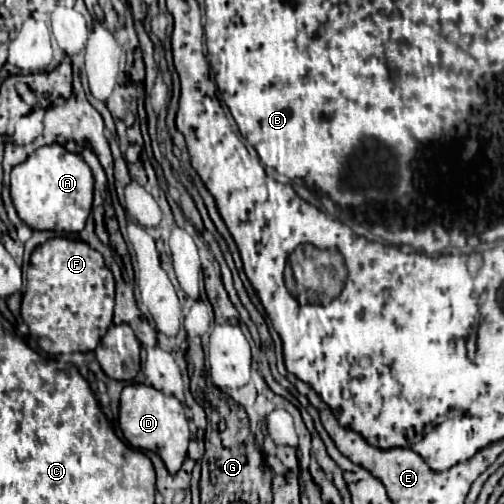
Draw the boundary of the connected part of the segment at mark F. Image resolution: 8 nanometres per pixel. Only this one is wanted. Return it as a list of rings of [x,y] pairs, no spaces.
[[[52,237],[34,249],[30,257],[30,267],[26,271],[26,279],[28,285],[22,297],[21,317],[28,325],[30,335],[36,339],[38,347],[50,355],[94,351],[98,341],[106,335],[108,327],[112,325],[114,309],[114,277],[110,269],[104,265],[102,255],[84,241]]]

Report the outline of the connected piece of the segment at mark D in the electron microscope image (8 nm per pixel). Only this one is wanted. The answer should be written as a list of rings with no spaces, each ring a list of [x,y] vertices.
[[[130,383],[122,389],[120,397],[120,415],[118,425],[126,437],[126,441],[136,449],[148,449],[162,457],[168,473],[178,473],[186,459],[190,429],[188,419],[184,415],[182,403],[174,395],[164,395],[162,391],[144,385],[144,383]]]

